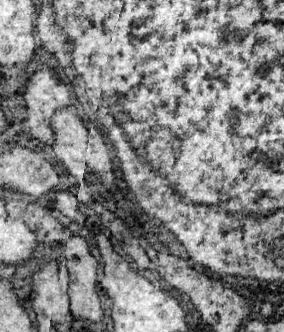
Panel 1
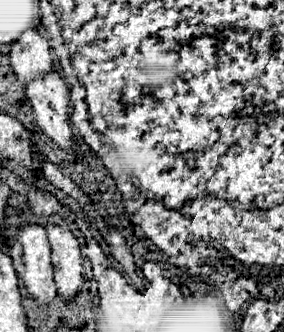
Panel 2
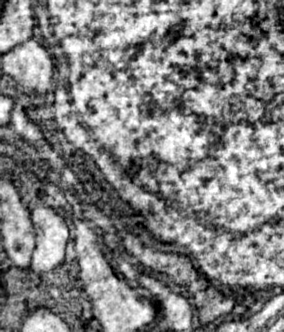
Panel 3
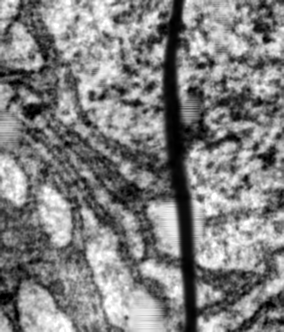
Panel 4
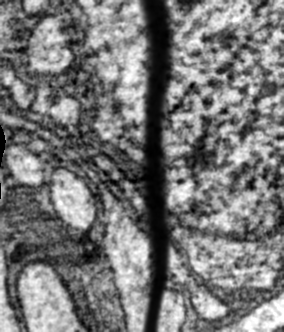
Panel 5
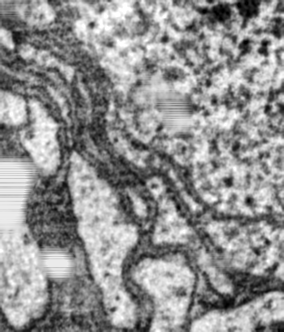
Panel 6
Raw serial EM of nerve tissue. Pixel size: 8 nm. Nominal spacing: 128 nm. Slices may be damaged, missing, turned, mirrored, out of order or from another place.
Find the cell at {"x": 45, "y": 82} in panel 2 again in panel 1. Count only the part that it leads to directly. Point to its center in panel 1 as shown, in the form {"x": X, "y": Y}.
{"x": 70, "y": 136}

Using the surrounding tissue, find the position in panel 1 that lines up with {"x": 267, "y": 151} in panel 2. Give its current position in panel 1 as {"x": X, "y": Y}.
{"x": 265, "y": 163}

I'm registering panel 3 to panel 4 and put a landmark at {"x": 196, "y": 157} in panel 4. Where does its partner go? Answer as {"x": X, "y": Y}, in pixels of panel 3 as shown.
{"x": 225, "y": 164}

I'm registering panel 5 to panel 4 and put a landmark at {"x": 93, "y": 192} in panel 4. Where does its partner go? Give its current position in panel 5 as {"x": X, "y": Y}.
{"x": 125, "y": 207}

